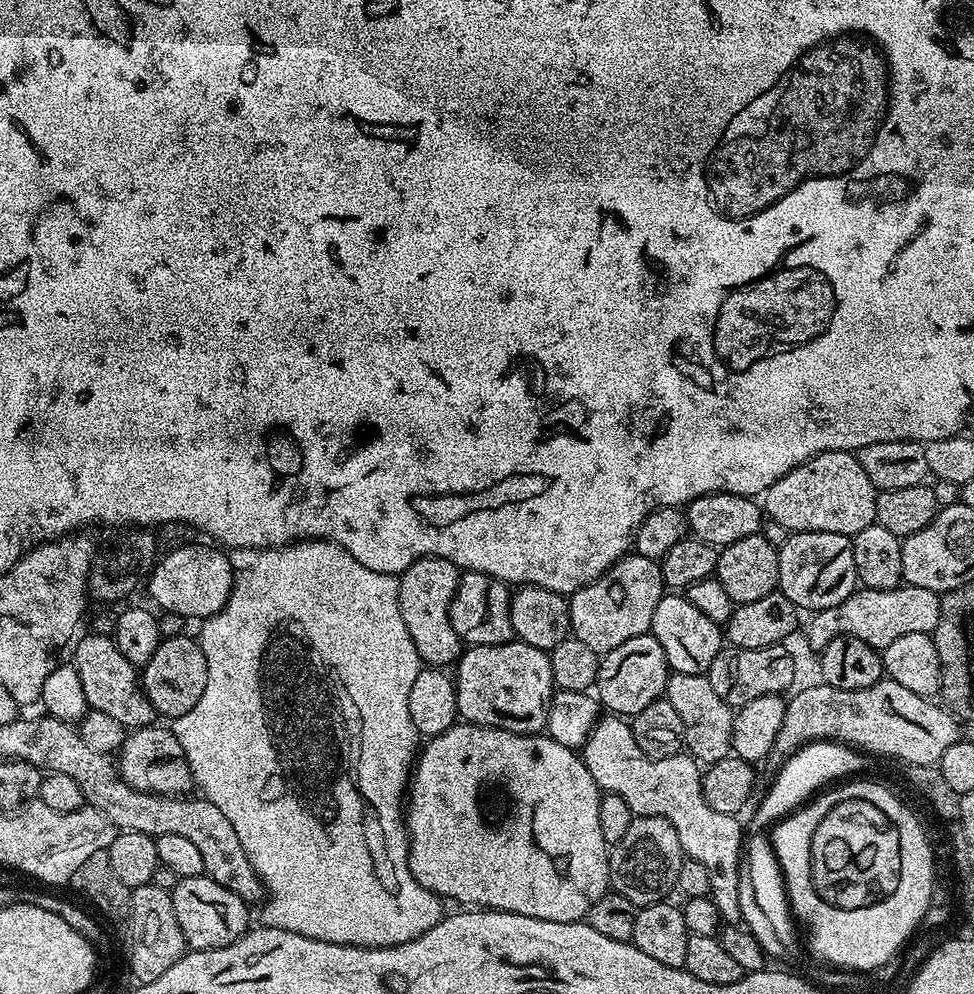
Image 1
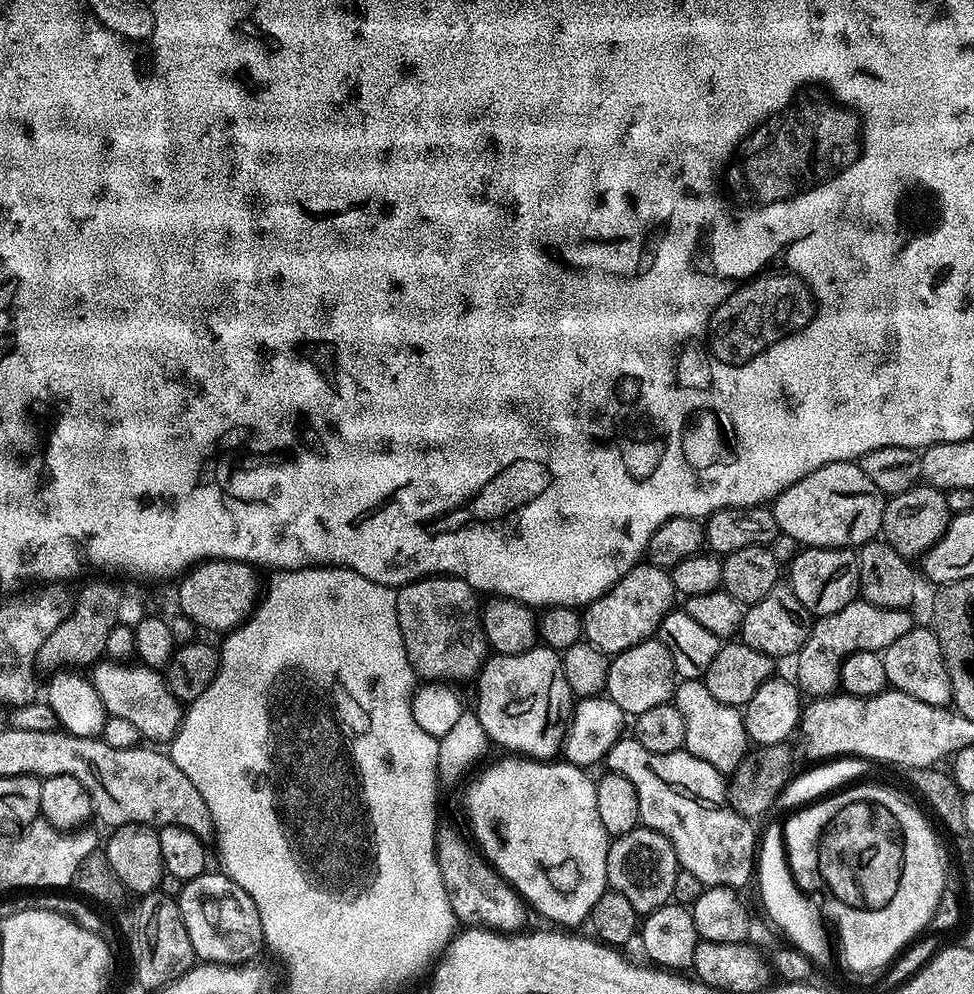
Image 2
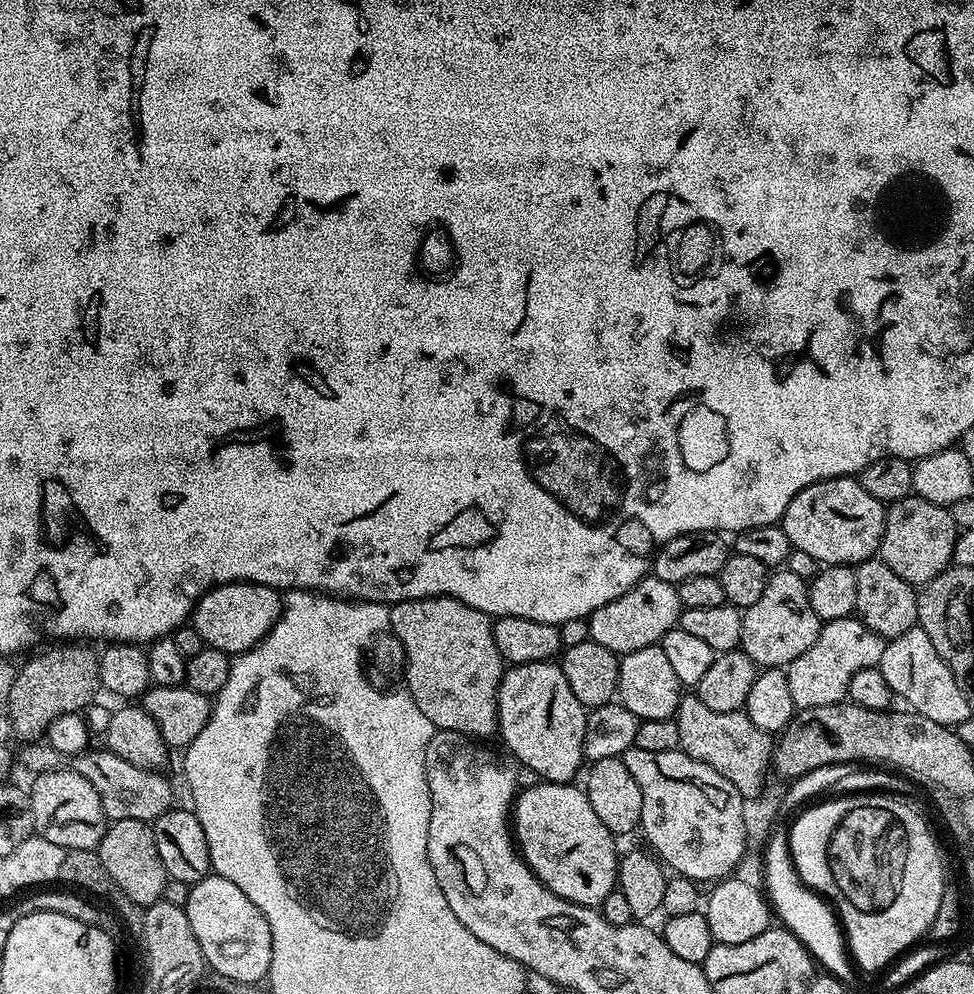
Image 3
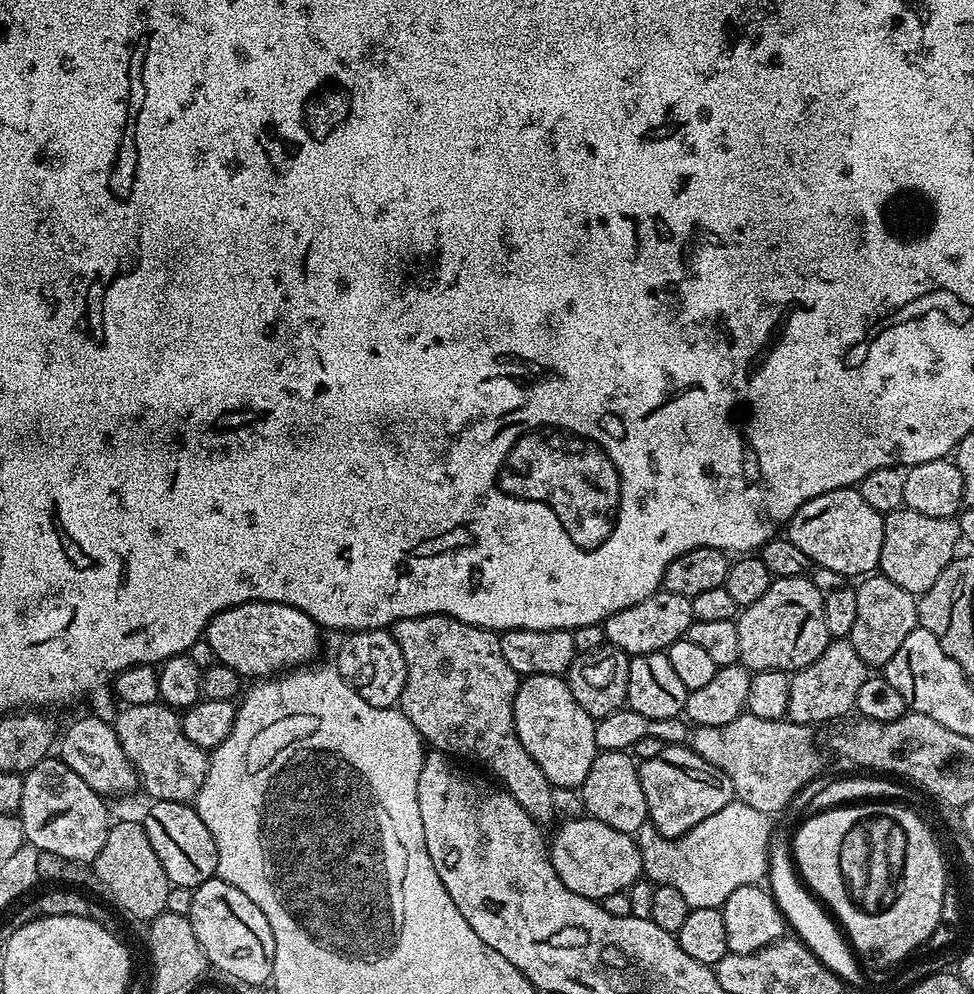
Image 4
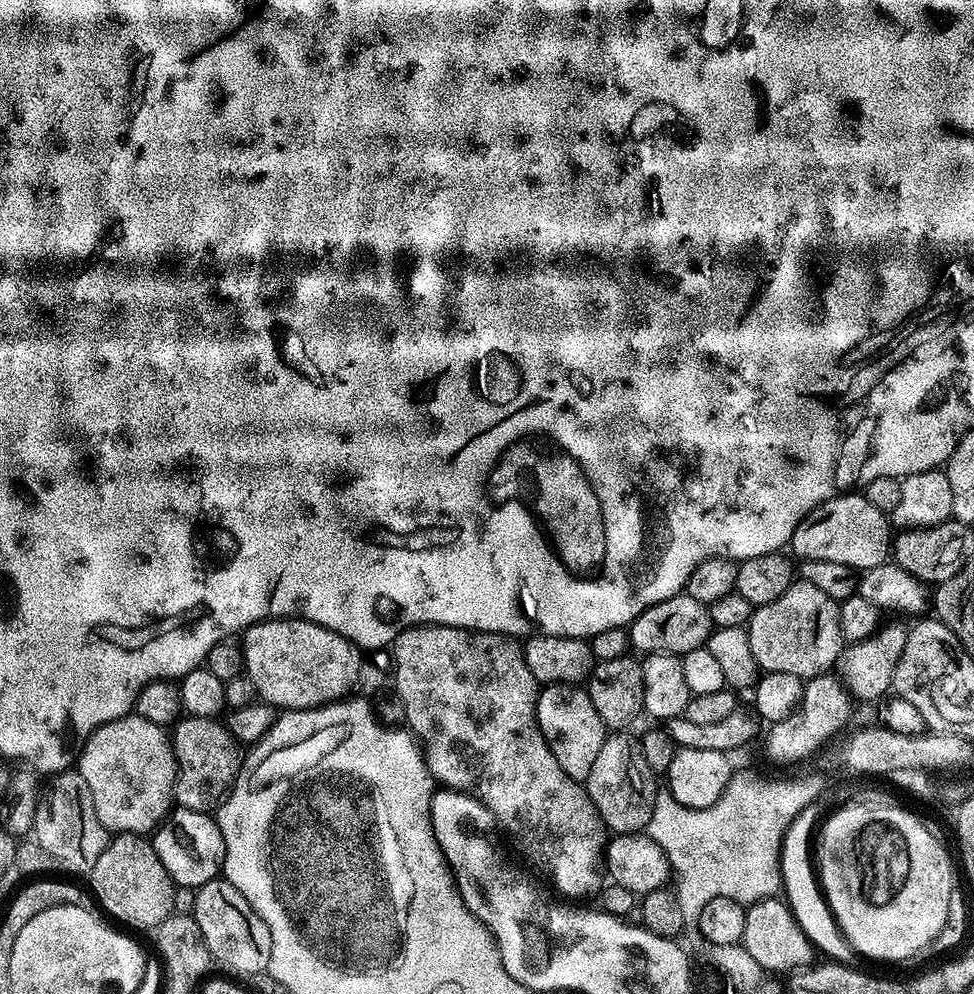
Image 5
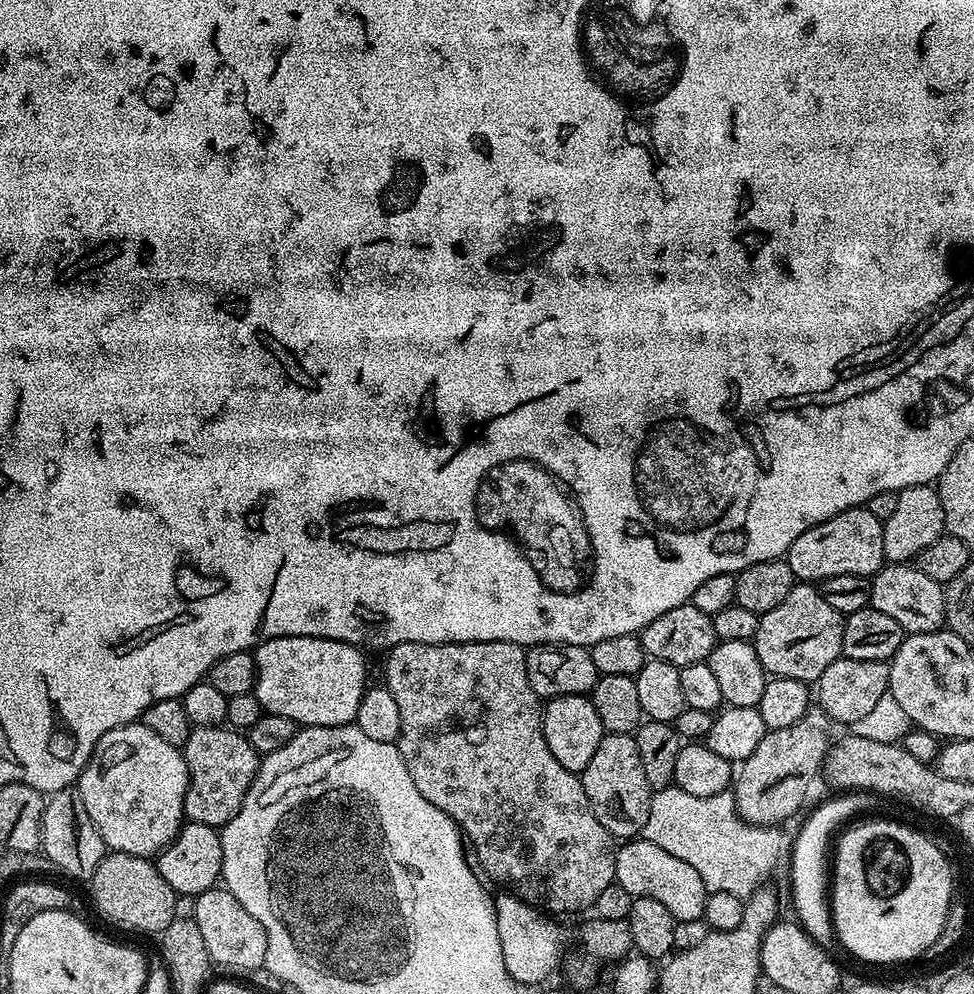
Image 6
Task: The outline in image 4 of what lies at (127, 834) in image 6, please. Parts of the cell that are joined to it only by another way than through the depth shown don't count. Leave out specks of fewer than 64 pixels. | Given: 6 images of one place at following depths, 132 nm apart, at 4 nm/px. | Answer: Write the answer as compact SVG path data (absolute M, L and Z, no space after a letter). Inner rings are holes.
M84 716L76 720L68 729L63 729L58 740L58 756L66 766L70 766L96 792L128 792L137 787L138 773L136 765L124 753L120 744L120 735L111 723L99 720L96 716Z

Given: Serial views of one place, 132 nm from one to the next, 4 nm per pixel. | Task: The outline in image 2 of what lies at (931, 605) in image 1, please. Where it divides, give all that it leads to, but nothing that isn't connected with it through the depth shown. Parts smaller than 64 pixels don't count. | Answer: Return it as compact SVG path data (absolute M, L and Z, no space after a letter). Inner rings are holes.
M857 598L834 614L819 617L809 627L806 642L794 657L794 680L801 693L808 698L833 695L840 683L840 667L844 659L855 652L883 653L885 648L898 642L902 634L913 628L912 614L903 608L882 608Z

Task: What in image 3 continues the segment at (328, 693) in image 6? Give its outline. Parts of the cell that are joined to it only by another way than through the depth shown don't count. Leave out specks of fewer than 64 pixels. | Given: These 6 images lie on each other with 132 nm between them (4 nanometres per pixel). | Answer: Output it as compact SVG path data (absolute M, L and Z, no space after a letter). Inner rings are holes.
M218 584L208 589L196 603L190 617L191 627L198 630L205 645L229 654L248 652L263 640L274 627L282 611L282 596L277 589L265 584Z

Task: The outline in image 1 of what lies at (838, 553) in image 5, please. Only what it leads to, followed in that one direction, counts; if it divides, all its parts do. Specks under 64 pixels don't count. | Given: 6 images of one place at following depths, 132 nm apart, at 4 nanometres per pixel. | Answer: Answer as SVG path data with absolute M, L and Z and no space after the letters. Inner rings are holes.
M823 452L790 470L763 493L767 519L778 522L789 534L829 532L854 537L876 523L878 490L866 478L859 459L850 452Z

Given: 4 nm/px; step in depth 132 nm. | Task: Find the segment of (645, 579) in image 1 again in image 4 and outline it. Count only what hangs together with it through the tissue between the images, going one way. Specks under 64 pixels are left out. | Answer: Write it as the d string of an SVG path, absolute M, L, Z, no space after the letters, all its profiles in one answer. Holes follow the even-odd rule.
M661 590L626 610L615 612L603 621L603 625L607 643L615 644L617 648L627 652L629 657L633 657L665 651L674 642L685 639L692 621L691 599L682 594Z

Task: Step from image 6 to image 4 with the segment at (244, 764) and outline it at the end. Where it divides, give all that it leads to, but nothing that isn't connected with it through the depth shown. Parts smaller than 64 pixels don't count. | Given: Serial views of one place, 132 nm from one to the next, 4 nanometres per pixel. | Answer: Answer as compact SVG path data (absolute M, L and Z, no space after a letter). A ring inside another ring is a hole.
M129 704L121 709L114 727L124 753L136 765L142 788L144 784L152 798L191 801L200 792L208 773L209 753L186 736L181 717L167 704Z

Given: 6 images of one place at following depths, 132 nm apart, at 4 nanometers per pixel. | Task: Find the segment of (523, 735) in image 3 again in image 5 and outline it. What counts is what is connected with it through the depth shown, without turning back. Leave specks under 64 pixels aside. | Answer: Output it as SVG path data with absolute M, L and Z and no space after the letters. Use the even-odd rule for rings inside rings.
M571 684L541 687L536 698L536 724L540 727L554 758L558 760L558 766L562 766L562 770L570 778L587 781L606 735L602 718L598 718L598 712L594 710L587 691Z

